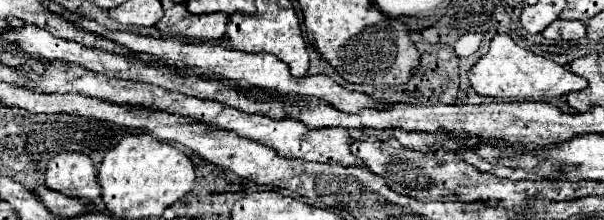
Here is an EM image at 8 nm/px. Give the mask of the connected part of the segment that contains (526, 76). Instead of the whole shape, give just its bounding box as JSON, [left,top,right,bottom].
[469,35,587,101]

